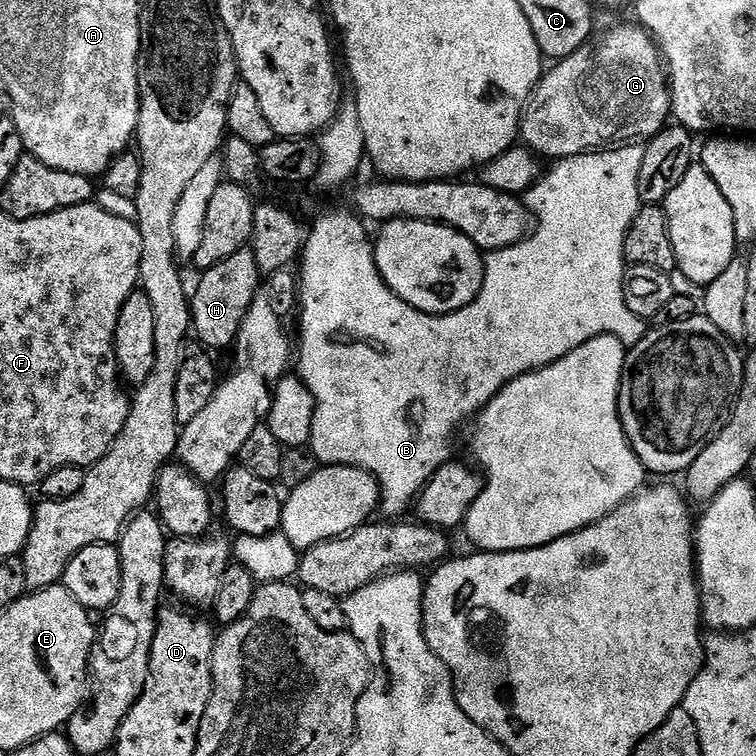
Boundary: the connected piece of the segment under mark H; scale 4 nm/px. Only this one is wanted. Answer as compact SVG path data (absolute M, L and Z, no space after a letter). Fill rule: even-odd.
M251 247L238 250L218 266L203 269L200 285L191 293L192 332L195 339L213 353L231 349L242 330L242 322L254 302L262 283L262 273Z

